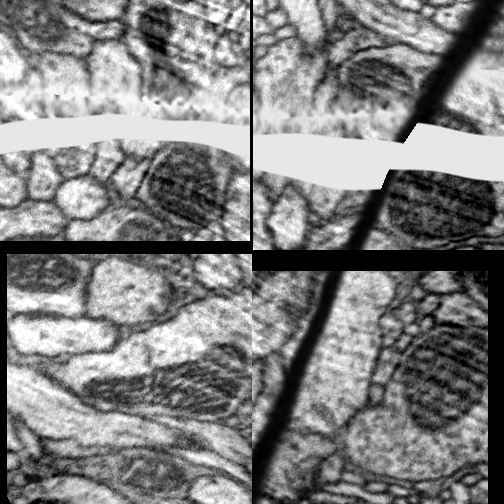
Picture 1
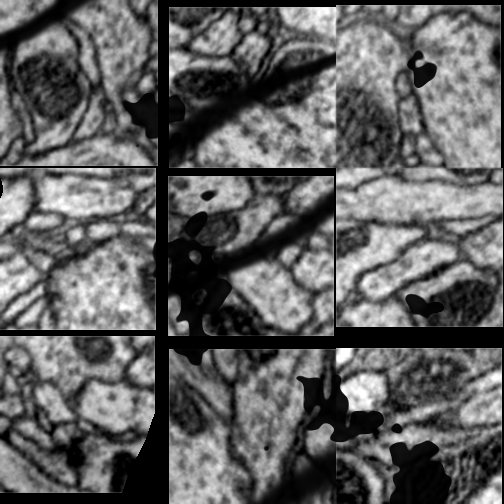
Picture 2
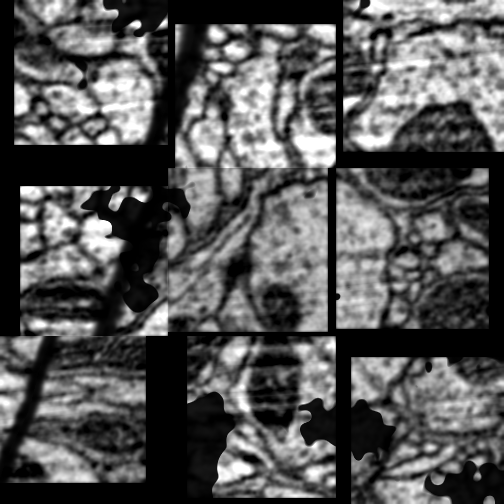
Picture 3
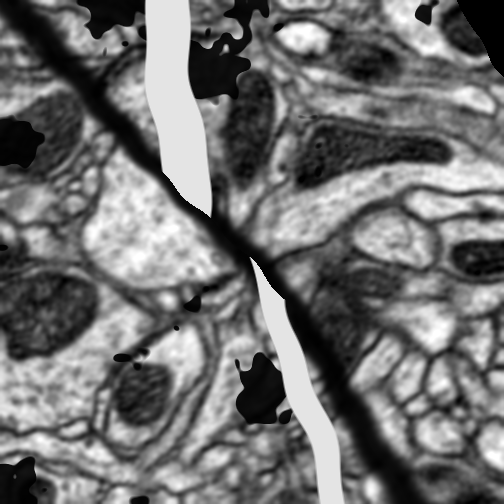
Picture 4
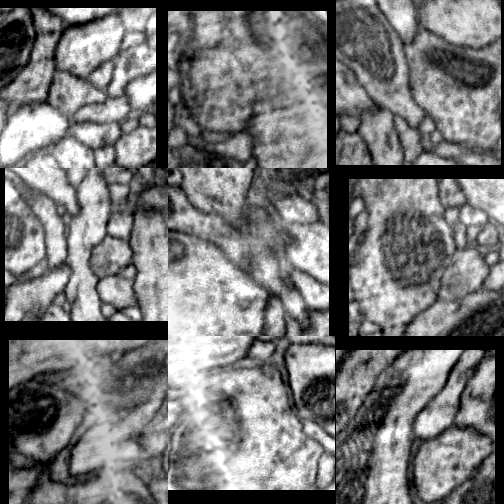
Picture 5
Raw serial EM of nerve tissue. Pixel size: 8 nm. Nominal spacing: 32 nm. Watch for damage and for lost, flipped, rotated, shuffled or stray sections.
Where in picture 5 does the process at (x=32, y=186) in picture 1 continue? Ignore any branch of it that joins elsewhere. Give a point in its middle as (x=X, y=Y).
(x=68, y=93)

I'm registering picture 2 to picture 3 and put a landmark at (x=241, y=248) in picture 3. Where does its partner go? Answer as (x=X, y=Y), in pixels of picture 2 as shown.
(x=256, y=465)

